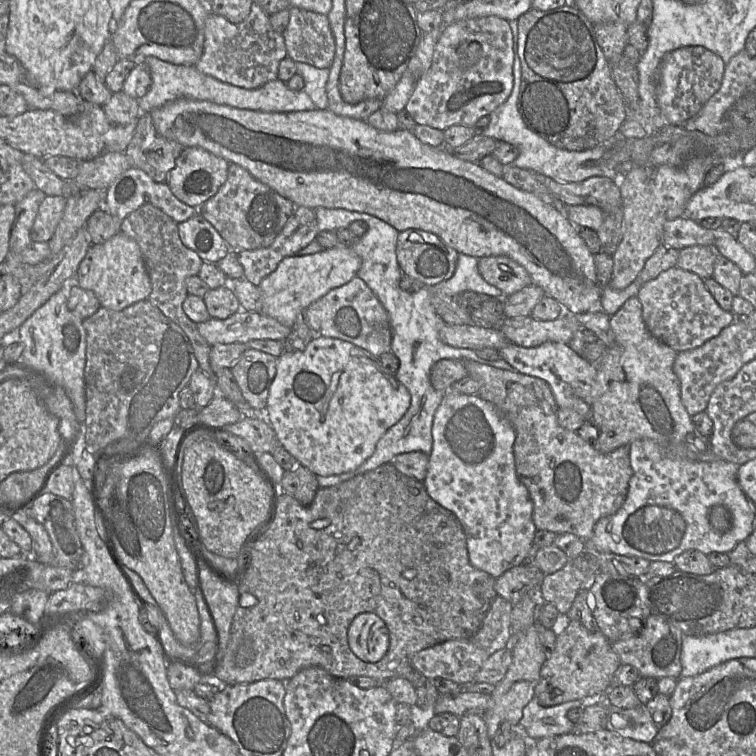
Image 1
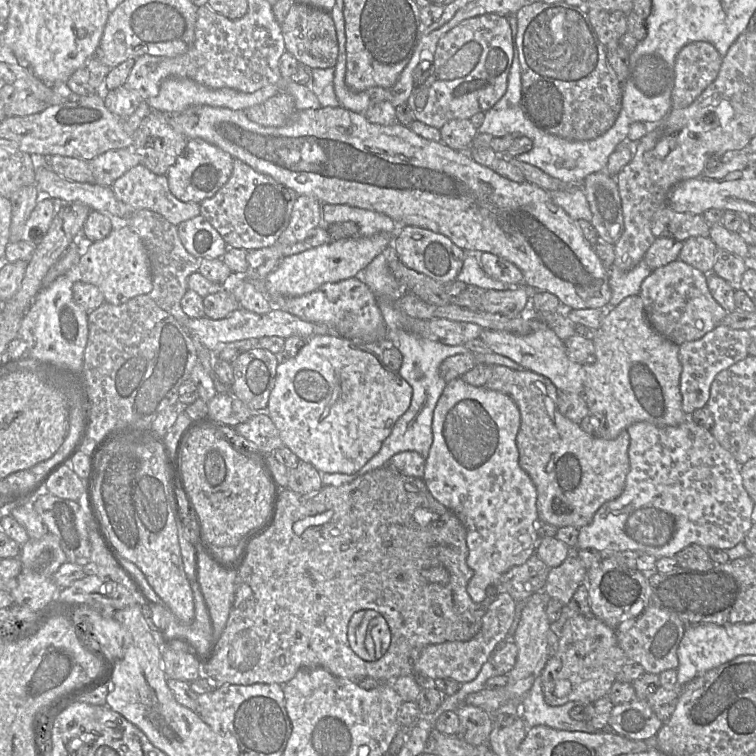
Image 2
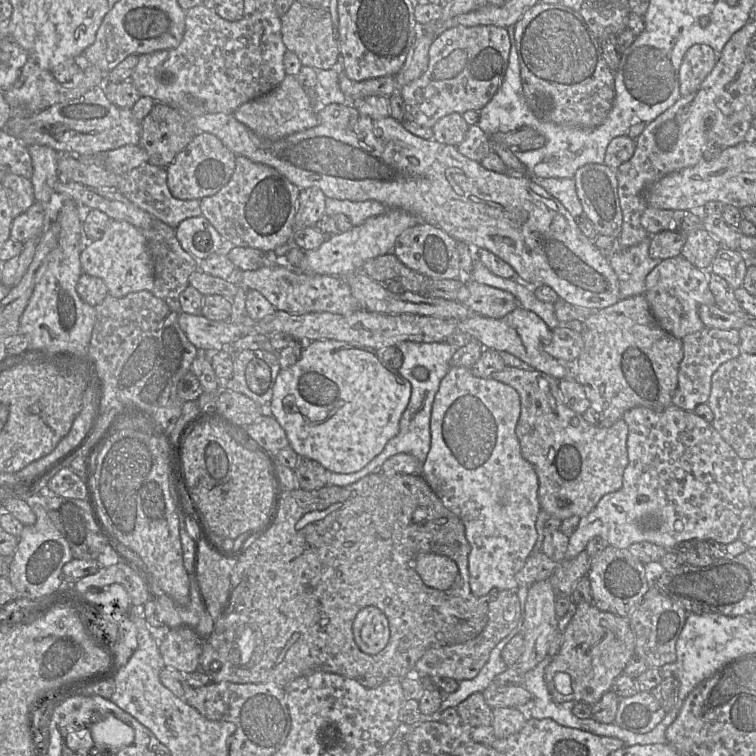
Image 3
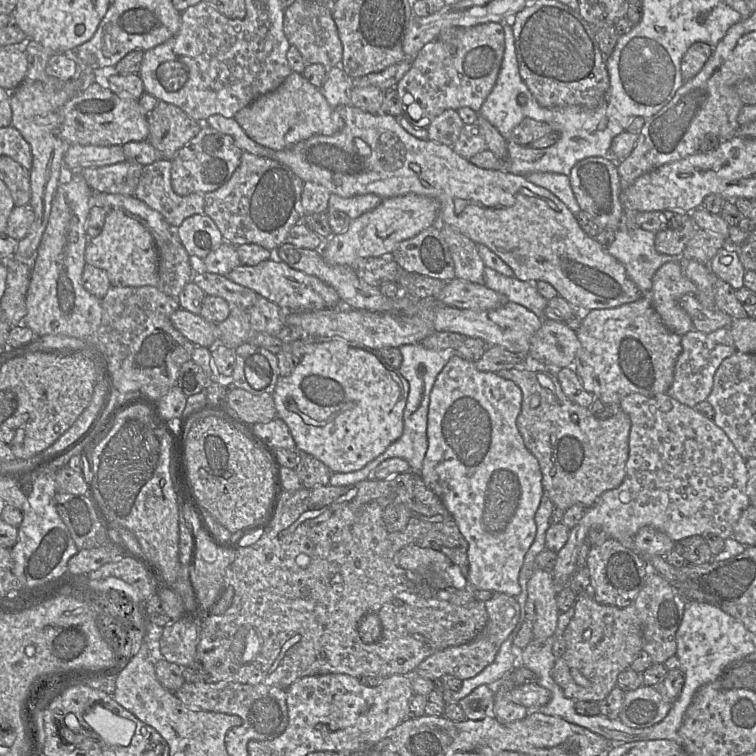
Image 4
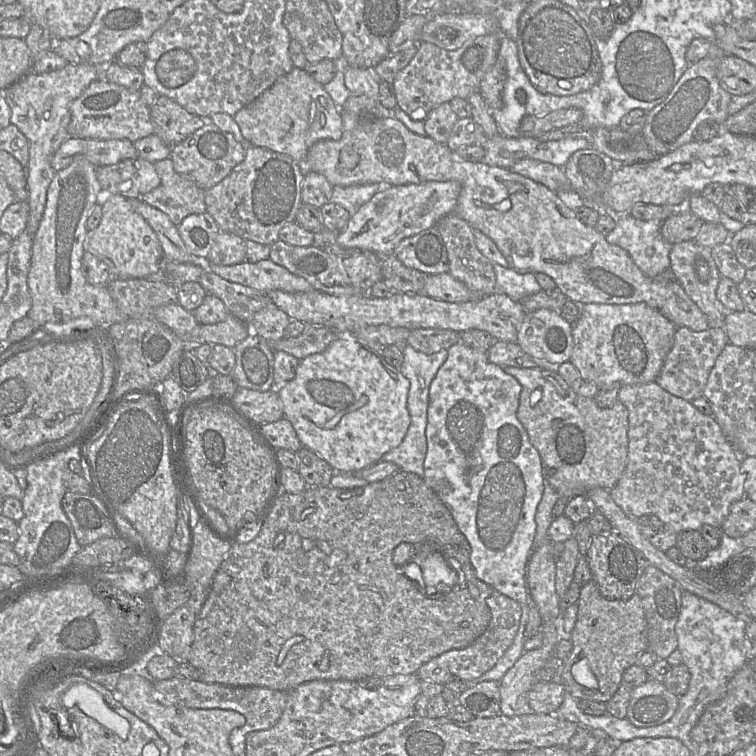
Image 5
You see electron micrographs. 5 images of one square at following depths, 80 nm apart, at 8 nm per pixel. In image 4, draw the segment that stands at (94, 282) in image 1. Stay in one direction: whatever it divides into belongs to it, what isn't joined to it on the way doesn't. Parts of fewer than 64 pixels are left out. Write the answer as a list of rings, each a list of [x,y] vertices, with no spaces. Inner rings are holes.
[[[107,211],[102,231],[89,239],[85,263],[104,270],[112,286],[141,287],[158,285],[158,251],[152,234],[137,220],[122,211]]]

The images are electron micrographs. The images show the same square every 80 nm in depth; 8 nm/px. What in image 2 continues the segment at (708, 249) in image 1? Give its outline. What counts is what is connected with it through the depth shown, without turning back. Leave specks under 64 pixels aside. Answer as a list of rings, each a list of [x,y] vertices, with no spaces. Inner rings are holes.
[[[709,236],[690,237],[684,241],[679,258],[699,271],[710,274],[719,250]]]

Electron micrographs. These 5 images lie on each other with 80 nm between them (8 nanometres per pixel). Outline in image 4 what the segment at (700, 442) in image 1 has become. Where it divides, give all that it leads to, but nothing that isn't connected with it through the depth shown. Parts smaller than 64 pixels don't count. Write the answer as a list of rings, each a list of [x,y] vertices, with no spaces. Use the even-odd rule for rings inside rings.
[[[643,296],[635,302],[626,303],[614,308],[608,309],[592,309],[583,312],[579,328],[575,331],[579,341],[579,348],[575,356],[573,368],[580,378],[582,385],[586,391],[591,393],[595,398],[607,405],[619,405],[620,401],[627,395],[638,393],[647,397],[652,397],[658,394],[667,393],[674,379],[674,369],[678,356],[681,353],[681,336],[670,331],[660,316],[653,308],[649,296]]]

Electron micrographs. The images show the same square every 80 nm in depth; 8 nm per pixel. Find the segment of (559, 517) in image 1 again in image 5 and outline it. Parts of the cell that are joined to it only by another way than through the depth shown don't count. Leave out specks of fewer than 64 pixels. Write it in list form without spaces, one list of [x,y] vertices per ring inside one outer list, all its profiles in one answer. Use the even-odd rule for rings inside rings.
[[[502,368],[522,386],[517,418],[539,452],[545,483],[568,500],[596,488],[613,489],[627,462],[627,408],[620,401],[610,408],[598,407],[593,398],[574,392],[556,368]]]

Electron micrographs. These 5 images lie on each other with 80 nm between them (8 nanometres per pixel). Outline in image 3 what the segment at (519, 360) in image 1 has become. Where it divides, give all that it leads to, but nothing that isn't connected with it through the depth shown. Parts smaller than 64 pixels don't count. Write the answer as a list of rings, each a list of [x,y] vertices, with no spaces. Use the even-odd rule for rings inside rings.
[[[517,307],[498,319],[472,315],[458,321],[457,328],[459,332],[467,333],[480,342],[484,349],[508,352],[521,359],[530,368],[546,373],[558,381],[572,374],[571,366],[555,359],[545,351],[545,347],[551,341],[552,330],[532,311]]]

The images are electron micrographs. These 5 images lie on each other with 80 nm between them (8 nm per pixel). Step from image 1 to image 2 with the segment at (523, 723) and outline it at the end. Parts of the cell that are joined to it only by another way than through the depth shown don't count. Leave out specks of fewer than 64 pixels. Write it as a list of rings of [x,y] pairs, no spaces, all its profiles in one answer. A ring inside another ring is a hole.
[[[541,675],[537,677],[531,689],[521,699],[521,717],[528,728],[544,725],[556,730],[597,732],[589,722],[571,718],[570,711],[580,705],[575,701],[561,706],[550,706],[543,694]]]

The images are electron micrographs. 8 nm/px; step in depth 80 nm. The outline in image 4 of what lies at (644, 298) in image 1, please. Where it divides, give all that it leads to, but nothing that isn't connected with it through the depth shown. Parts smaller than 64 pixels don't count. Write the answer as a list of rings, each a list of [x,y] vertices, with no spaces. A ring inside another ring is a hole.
[[[678,260],[663,264],[652,278],[650,302],[665,326],[683,336],[694,330],[689,314],[680,305],[684,295],[695,296],[696,285],[683,273]]]

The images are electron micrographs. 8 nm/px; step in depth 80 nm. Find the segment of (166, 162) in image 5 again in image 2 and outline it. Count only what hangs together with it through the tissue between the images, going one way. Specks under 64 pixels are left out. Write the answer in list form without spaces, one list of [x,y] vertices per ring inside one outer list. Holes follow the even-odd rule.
[[[139,164],[117,179],[111,189],[115,197],[128,205],[133,211],[148,209],[162,215],[176,227],[184,221],[200,215],[200,205],[195,202],[182,202],[170,192],[166,175],[156,175],[144,165]]]

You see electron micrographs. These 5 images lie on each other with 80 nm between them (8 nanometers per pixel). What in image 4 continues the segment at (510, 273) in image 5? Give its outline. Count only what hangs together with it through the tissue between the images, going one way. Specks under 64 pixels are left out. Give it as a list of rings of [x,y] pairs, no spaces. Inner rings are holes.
[[[487,266],[484,268],[483,284],[486,287],[505,295],[509,301],[526,307],[538,317],[546,319],[544,310],[548,300],[541,296],[535,283],[522,281],[515,276],[505,276]]]

